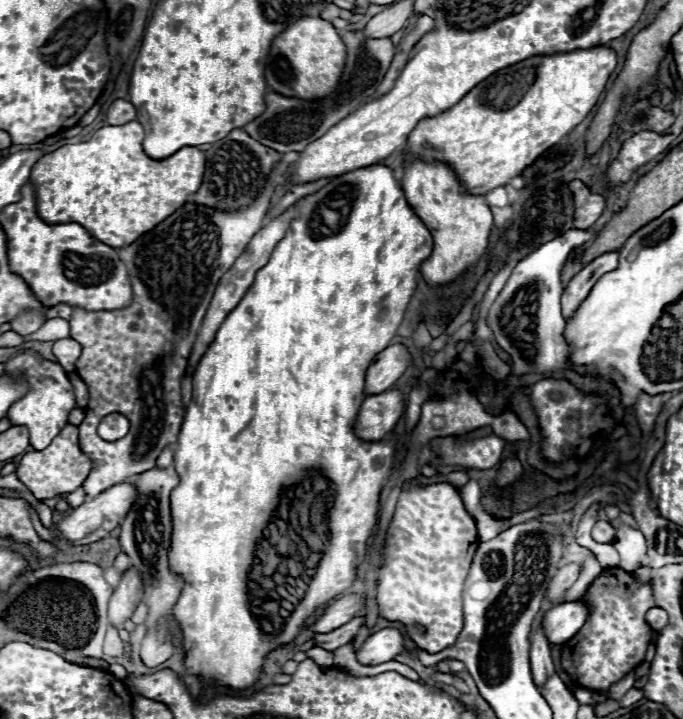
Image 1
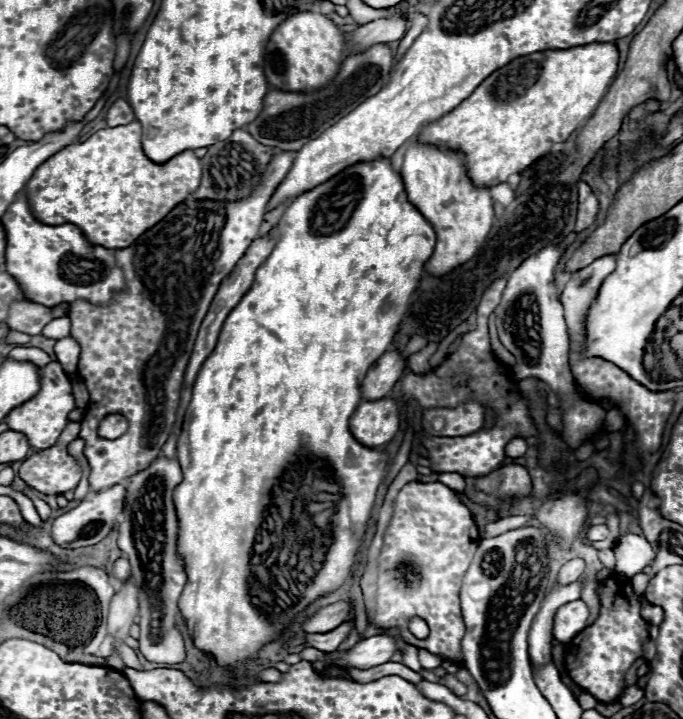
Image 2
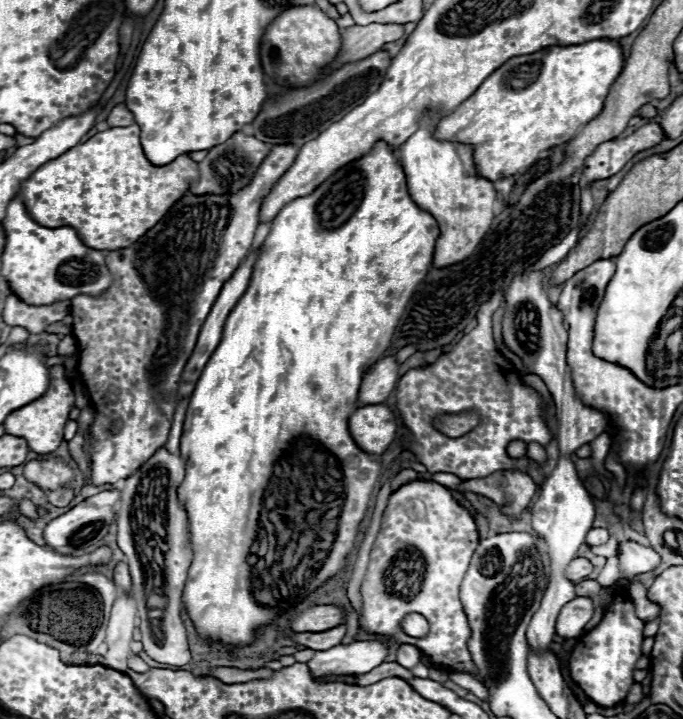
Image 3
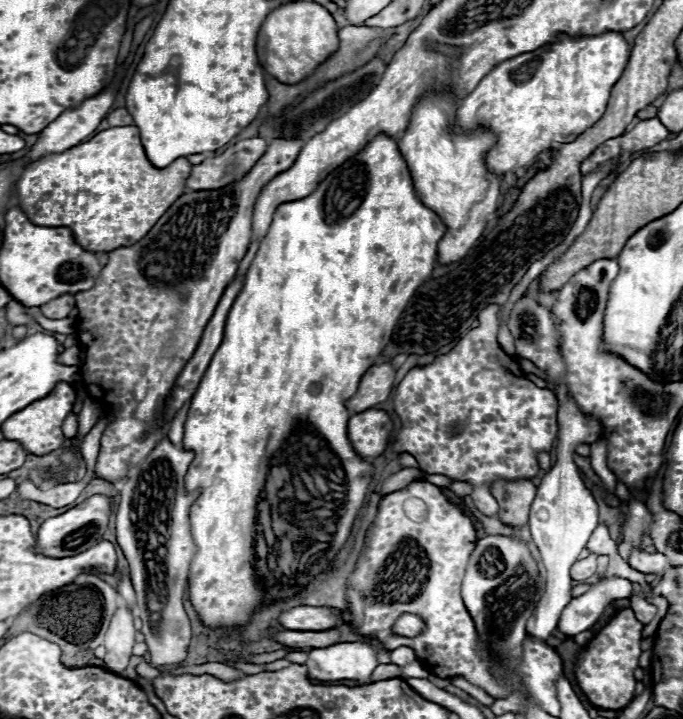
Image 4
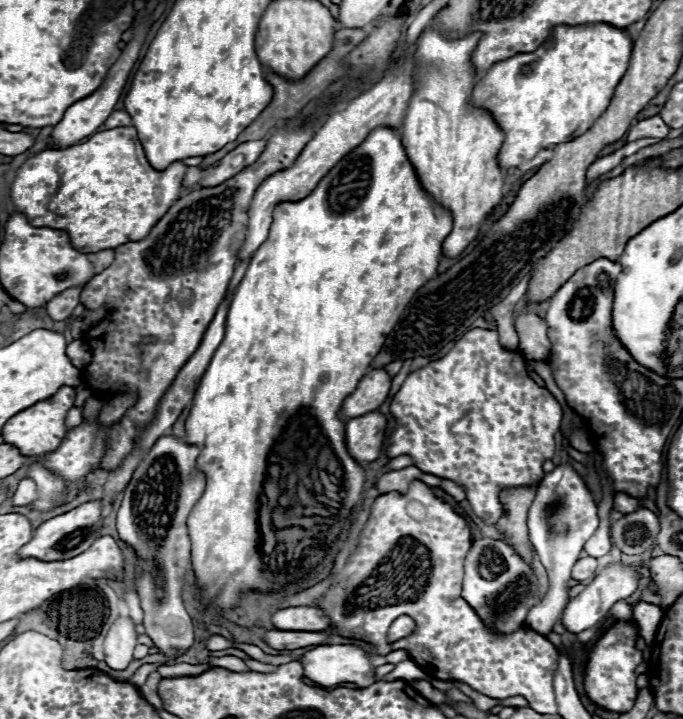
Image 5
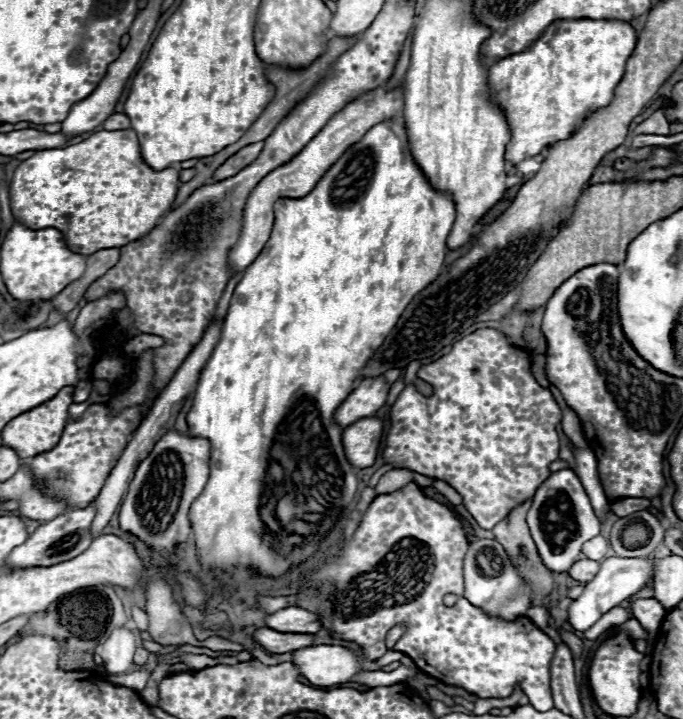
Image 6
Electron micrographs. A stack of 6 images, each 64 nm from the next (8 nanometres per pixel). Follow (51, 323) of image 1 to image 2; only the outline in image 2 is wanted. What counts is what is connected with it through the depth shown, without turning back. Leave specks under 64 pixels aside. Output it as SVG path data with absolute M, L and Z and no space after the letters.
M54 318L52 322L48 322L42 330L42 336L44 338L54 338L54 340L60 340L60 338L66 338L70 336L71 322L68 318Z

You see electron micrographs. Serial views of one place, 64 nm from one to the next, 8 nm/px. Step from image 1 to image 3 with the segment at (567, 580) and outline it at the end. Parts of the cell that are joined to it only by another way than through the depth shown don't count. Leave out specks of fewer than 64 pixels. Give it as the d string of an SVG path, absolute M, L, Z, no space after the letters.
M574 558L568 566L566 566L566 578L570 578L570 582L582 582L588 574L592 572L592 564L586 558Z

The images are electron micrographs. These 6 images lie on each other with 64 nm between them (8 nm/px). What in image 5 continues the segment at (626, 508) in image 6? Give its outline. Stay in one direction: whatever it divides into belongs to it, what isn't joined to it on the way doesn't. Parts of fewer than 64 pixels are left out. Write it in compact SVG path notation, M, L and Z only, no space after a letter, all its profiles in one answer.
M616 492L616 496L614 496L614 510L622 512L622 514L634 512L634 510L640 508L640 506L642 506L642 504L640 504L636 498L628 496L626 492Z

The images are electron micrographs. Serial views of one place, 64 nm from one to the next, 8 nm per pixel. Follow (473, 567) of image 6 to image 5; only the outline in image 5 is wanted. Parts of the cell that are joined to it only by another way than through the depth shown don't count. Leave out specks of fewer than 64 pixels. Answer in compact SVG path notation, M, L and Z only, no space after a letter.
M482 538L472 544L464 568L466 574L462 598L474 608L482 622L498 634L512 634L520 630L530 608L540 602L538 578L534 576L534 570L524 562L524 558L504 540Z

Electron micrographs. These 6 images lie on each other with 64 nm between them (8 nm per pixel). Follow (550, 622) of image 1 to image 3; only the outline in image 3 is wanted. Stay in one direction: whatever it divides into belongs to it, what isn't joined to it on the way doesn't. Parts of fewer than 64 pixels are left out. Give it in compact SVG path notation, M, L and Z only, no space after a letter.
M578 596L570 600L558 614L558 624L556 624L556 634L562 636L564 640L572 640L584 632L584 626L594 614L594 604L590 598Z

